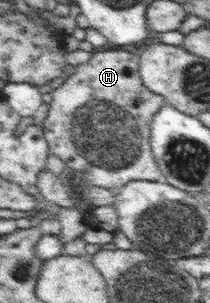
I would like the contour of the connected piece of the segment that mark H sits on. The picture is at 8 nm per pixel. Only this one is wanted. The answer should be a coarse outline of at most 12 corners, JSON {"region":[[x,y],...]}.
{"region":[[100,51],[52,90],[49,151],[90,186],[164,181],[166,103],[139,54]]}

